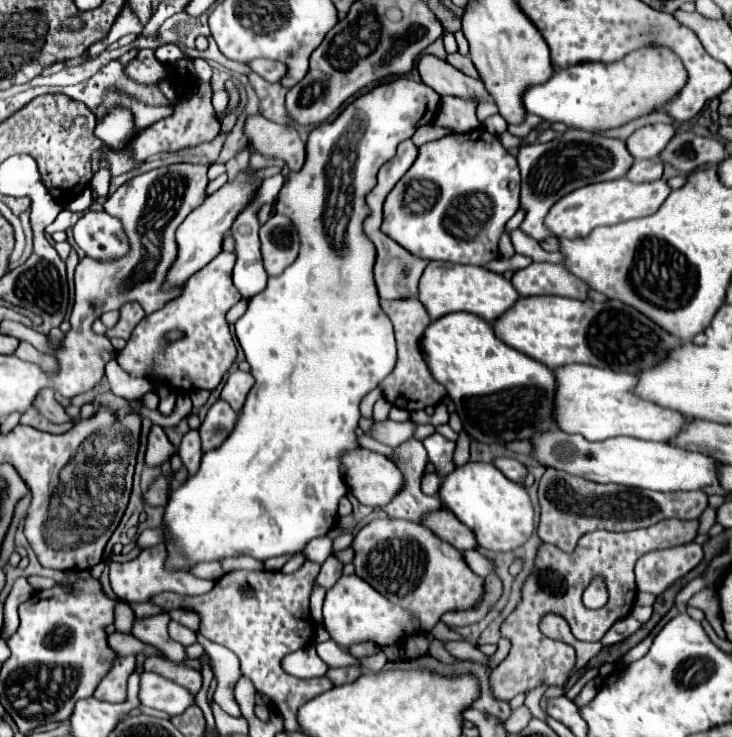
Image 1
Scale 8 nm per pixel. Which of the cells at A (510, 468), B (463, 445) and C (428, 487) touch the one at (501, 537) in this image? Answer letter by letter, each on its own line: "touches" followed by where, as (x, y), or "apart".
A: touches (504, 474)
B: touches (463, 464)
C: touches (439, 487)

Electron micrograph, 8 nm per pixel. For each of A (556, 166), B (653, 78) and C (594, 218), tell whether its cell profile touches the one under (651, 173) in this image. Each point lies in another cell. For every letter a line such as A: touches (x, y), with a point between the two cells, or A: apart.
A: touches (629, 167)
B: apart
C: touches (643, 182)

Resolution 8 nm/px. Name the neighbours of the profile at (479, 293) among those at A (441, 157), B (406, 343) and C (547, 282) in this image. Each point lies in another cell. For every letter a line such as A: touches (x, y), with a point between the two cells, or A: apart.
A: touches (456, 263)
B: touches (425, 308)
C: touches (515, 288)

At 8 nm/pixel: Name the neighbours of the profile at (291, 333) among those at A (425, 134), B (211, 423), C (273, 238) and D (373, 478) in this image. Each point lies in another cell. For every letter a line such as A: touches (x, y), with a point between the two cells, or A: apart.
A: touches (420, 126)
B: touches (226, 438)
C: touches (299, 242)
D: touches (342, 466)

